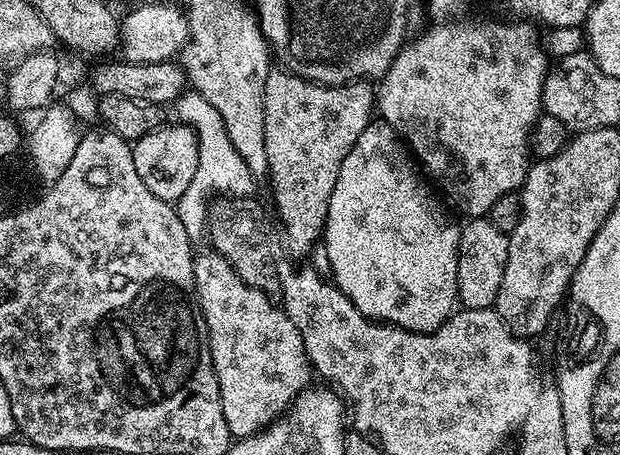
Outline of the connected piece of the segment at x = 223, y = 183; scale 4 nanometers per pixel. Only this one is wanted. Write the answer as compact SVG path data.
M193 90L185 91L175 103L177 118L183 125L190 127L197 136L197 168L196 176L192 176L192 184L184 192L184 196L177 203L176 209L188 236L192 240L205 235L208 230L208 207L215 196L233 196L245 198L253 195L256 179L250 173L248 164L240 160L240 152L232 148L232 140L228 140L228 130L224 128L224 120L212 104L208 104Z

